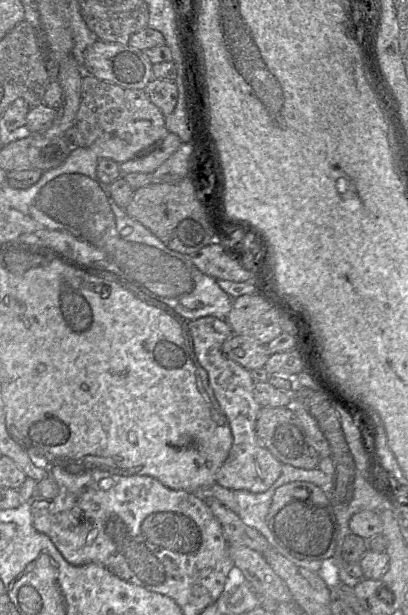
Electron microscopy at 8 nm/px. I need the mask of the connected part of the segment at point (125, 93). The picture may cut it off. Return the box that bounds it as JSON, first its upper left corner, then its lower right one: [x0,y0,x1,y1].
[76,74,169,163]

